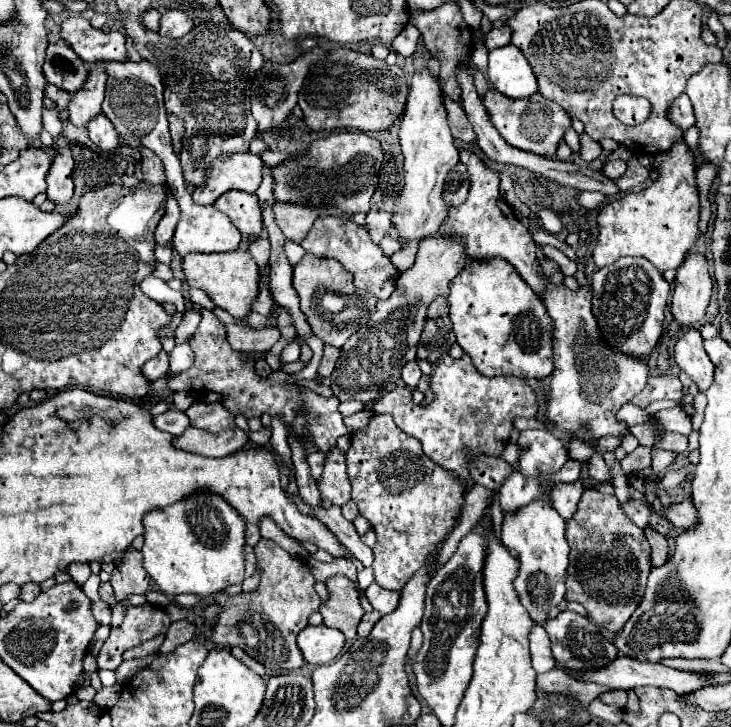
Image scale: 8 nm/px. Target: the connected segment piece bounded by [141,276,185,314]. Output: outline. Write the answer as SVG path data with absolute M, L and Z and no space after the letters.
M149 276L149 280L145 280L145 284L141 284L141 290L149 296L149 298L153 298L153 300L161 300L161 302L171 302L171 304L175 304L175 308L177 308L177 312L181 312L181 314L185 314L185 298L183 298L183 294L179 292L179 290L171 290L163 280L159 280L159 278L155 278L155 276Z

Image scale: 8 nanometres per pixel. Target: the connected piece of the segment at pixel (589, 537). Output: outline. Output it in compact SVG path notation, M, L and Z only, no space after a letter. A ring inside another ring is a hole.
M585 490L573 520L567 522L565 538L571 548L565 600L583 604L587 618L597 626L619 632L639 608L651 572L651 546L643 530L627 516L621 516L619 500L615 496Z

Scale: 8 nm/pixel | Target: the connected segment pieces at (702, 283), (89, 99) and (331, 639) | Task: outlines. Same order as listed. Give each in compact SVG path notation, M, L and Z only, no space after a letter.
M691 252L677 268L671 298L673 318L681 326L697 324L705 316L711 292L713 292L713 280L709 276L707 258L701 252Z
M97 60L89 68L89 76L85 84L73 92L69 100L69 120L75 126L87 126L87 122L101 112L101 102L105 96L105 84L107 84L107 60Z
M325 624L307 626L299 632L297 644L299 644L307 664L319 666L319 664L333 662L343 652L345 636L339 630L329 628Z

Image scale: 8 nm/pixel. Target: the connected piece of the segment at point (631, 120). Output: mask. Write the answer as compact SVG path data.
M617 96L613 102L613 114L625 126L643 124L651 116L651 102L641 96Z

